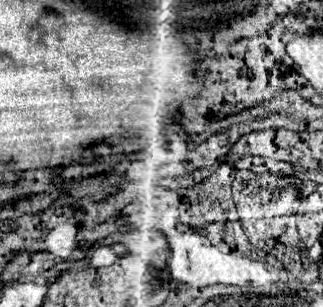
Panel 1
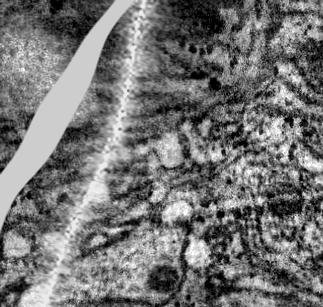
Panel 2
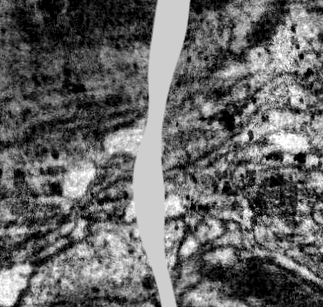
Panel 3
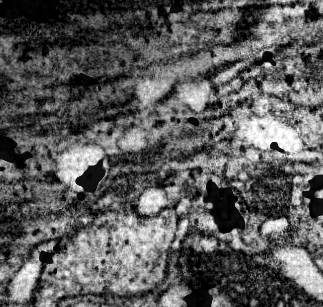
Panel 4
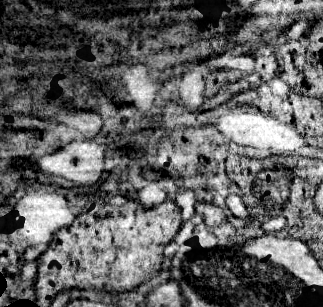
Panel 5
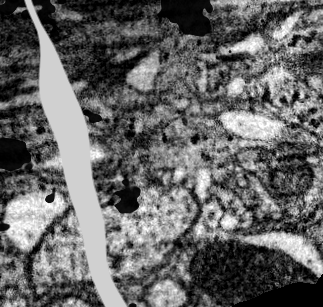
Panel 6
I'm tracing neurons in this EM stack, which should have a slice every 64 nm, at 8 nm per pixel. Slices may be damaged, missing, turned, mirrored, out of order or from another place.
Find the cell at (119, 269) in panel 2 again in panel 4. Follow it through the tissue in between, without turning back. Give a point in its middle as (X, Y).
(122, 254)

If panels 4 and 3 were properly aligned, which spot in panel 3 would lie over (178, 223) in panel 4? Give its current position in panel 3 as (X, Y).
(188, 223)

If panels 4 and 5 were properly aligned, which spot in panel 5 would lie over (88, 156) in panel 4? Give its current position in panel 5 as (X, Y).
(88, 156)

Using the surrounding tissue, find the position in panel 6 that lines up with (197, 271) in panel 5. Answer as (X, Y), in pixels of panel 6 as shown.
(212, 267)

